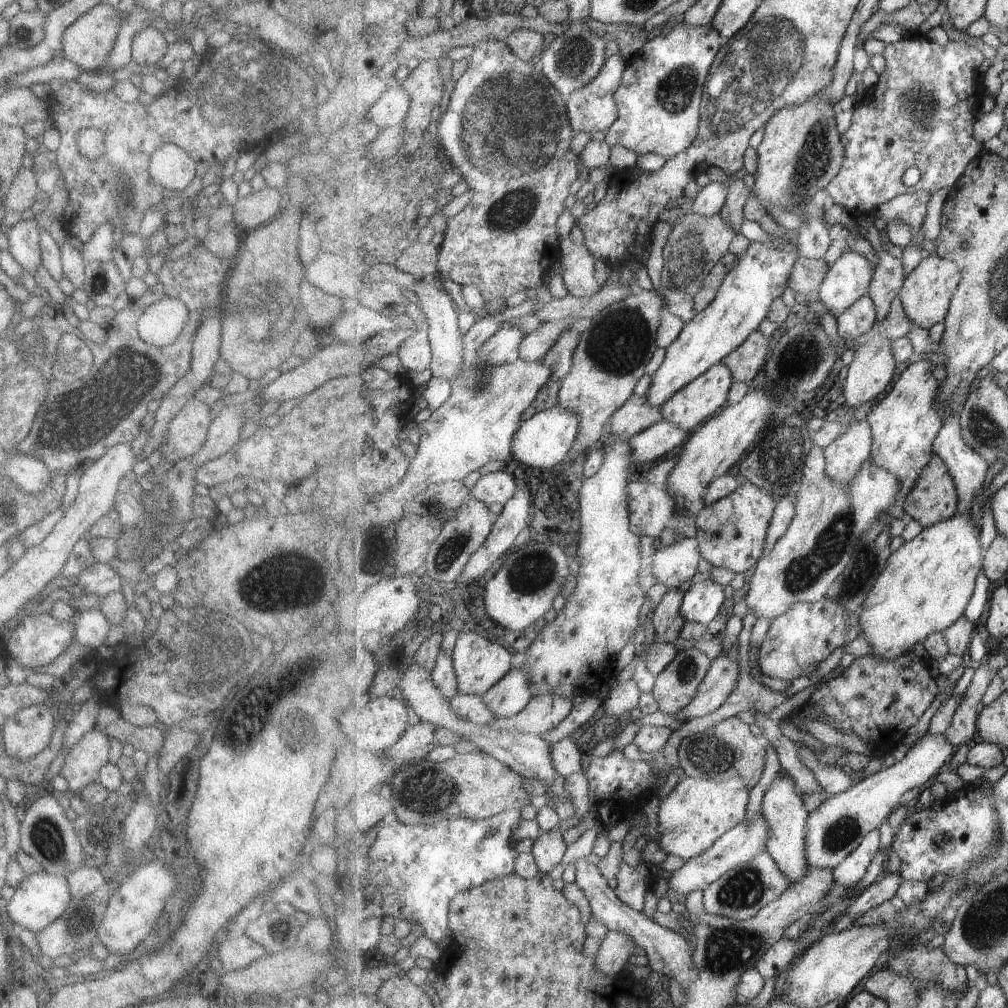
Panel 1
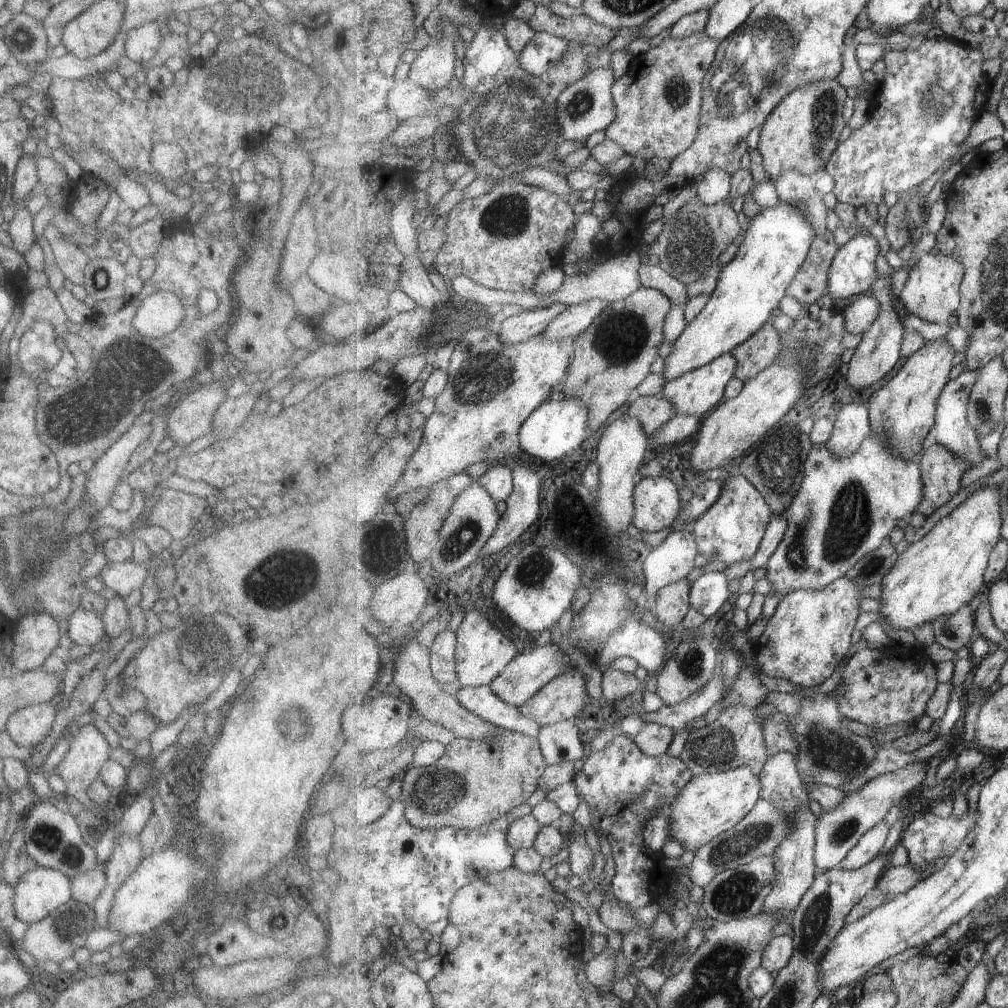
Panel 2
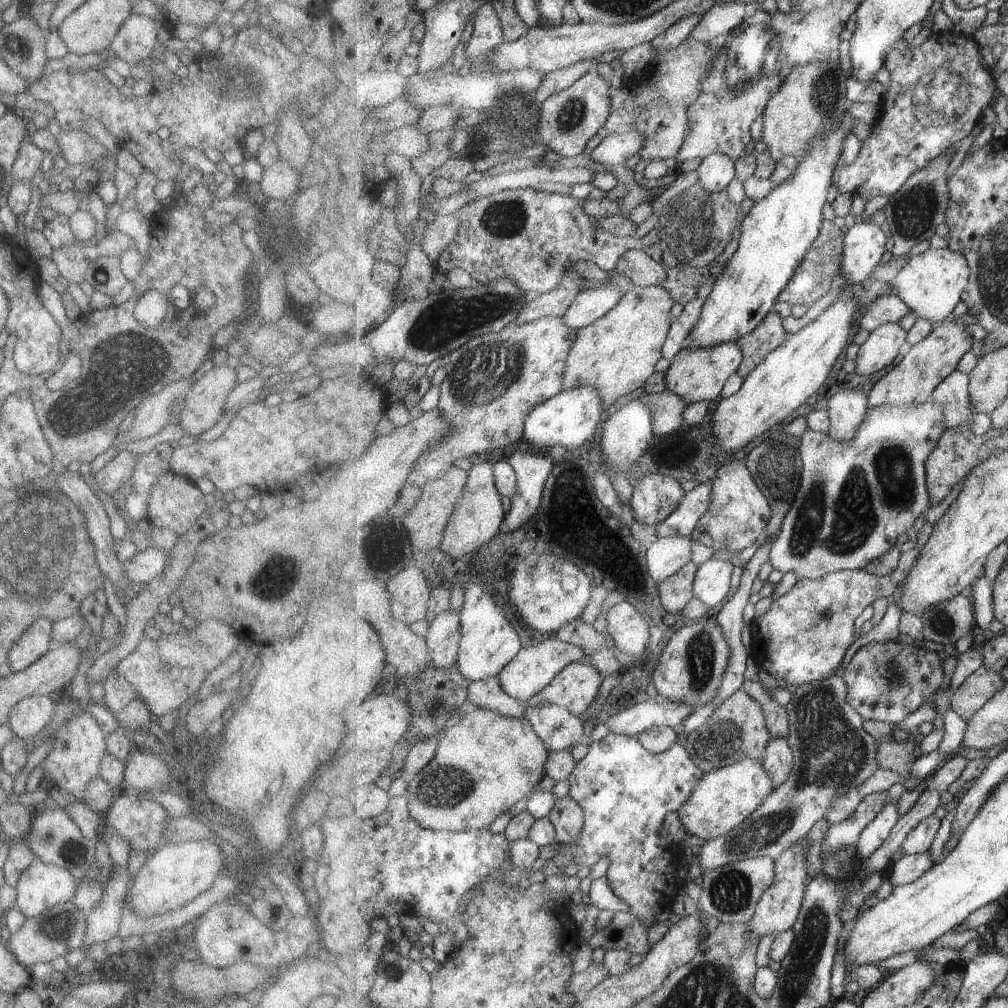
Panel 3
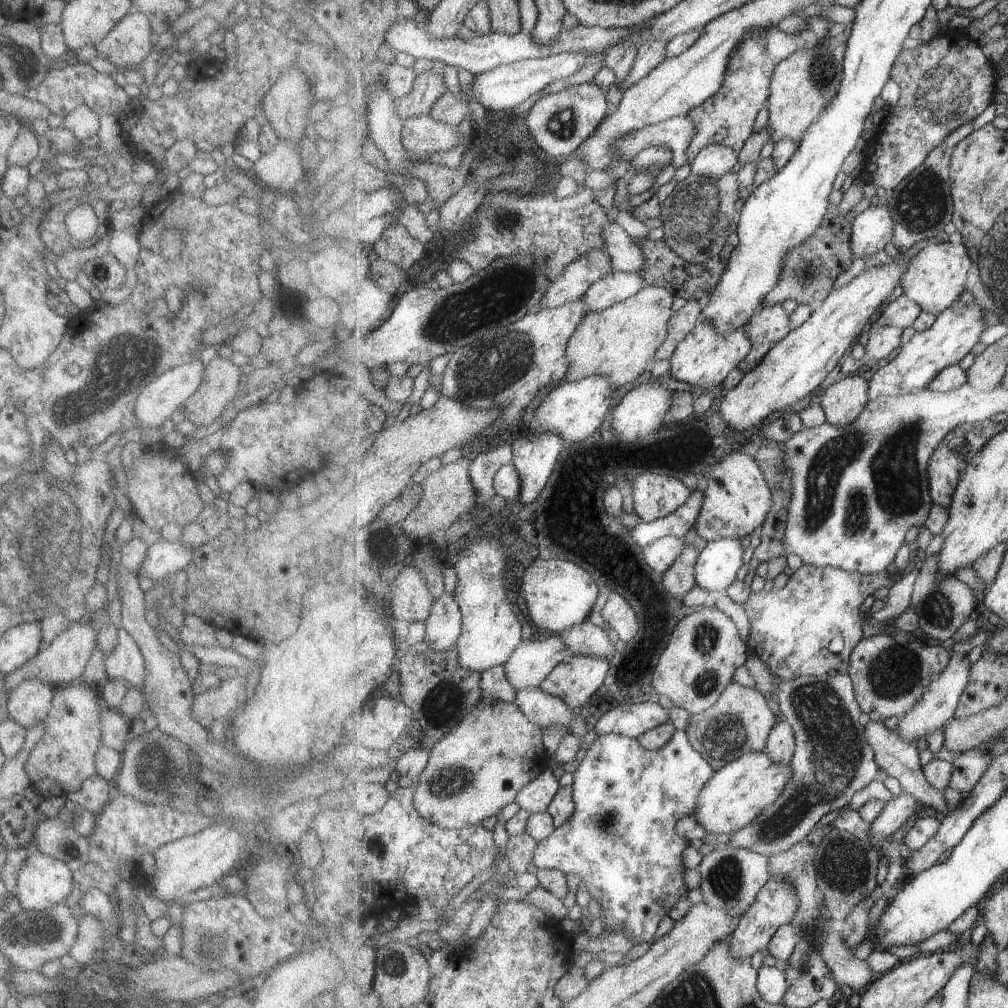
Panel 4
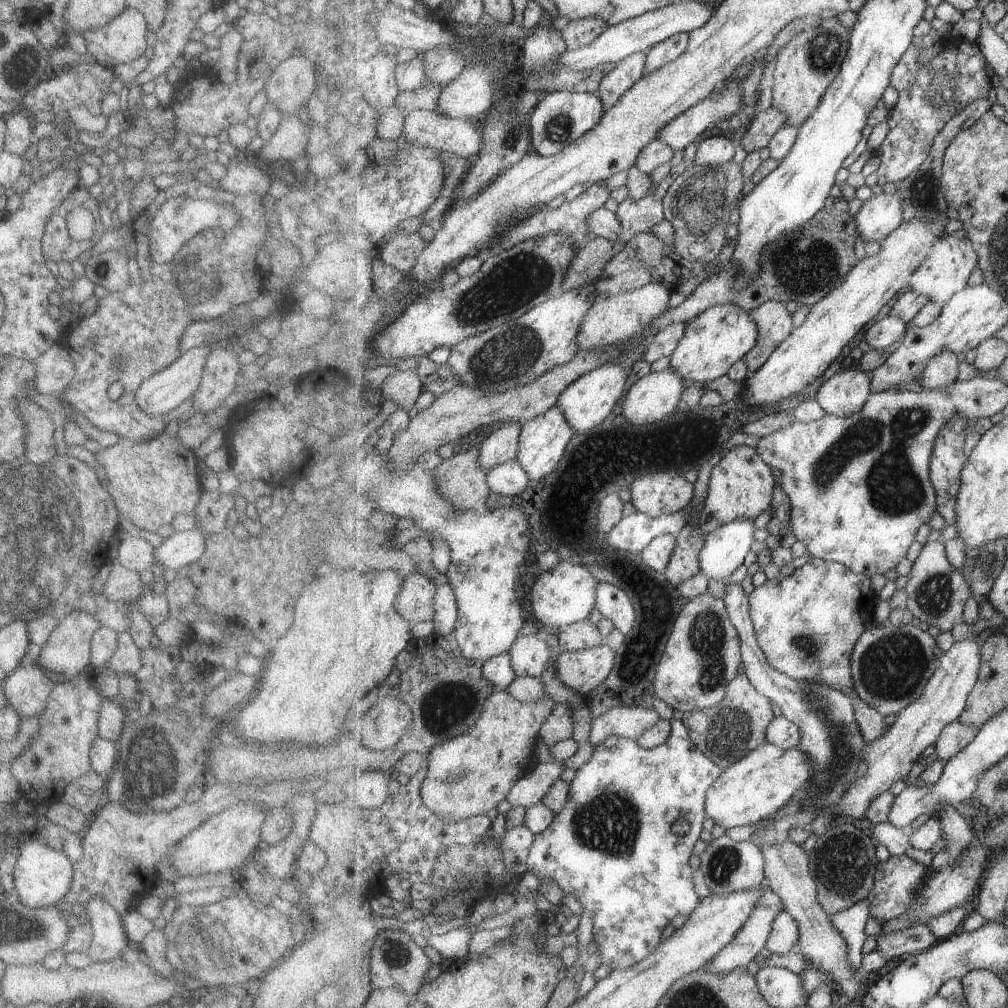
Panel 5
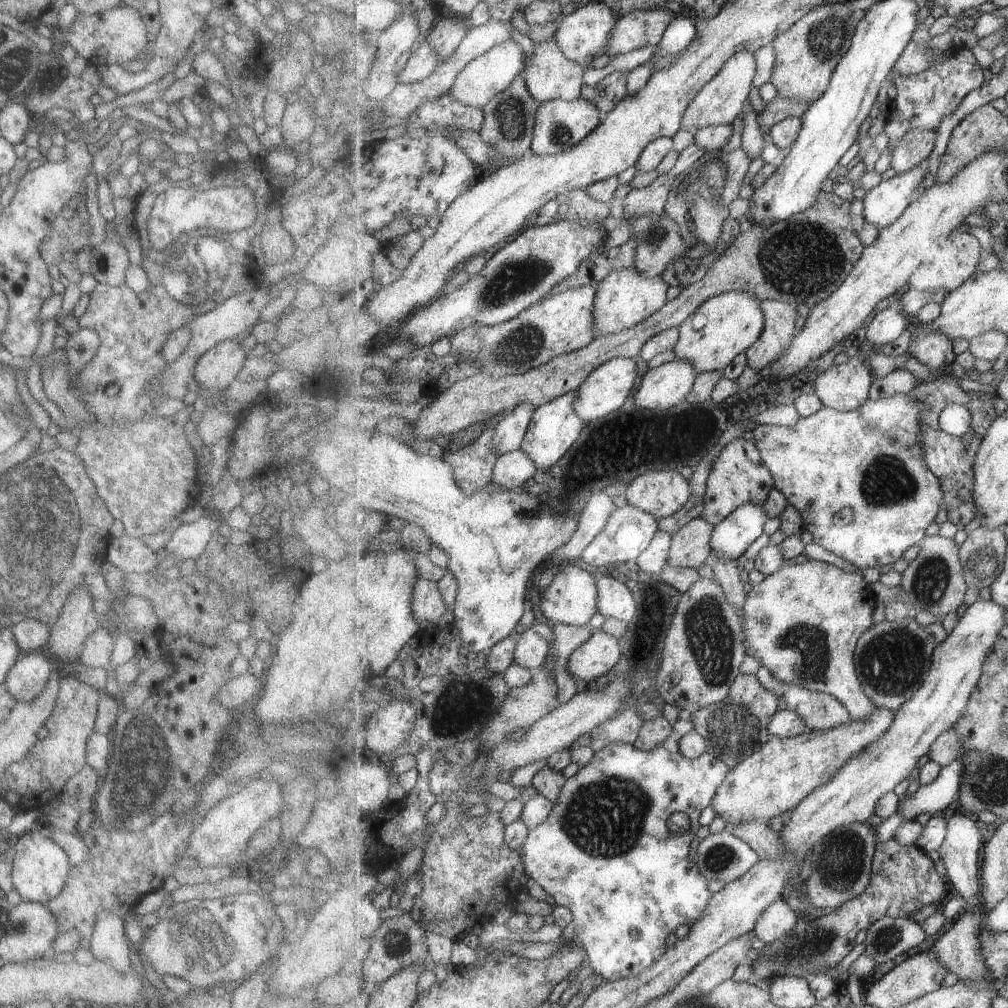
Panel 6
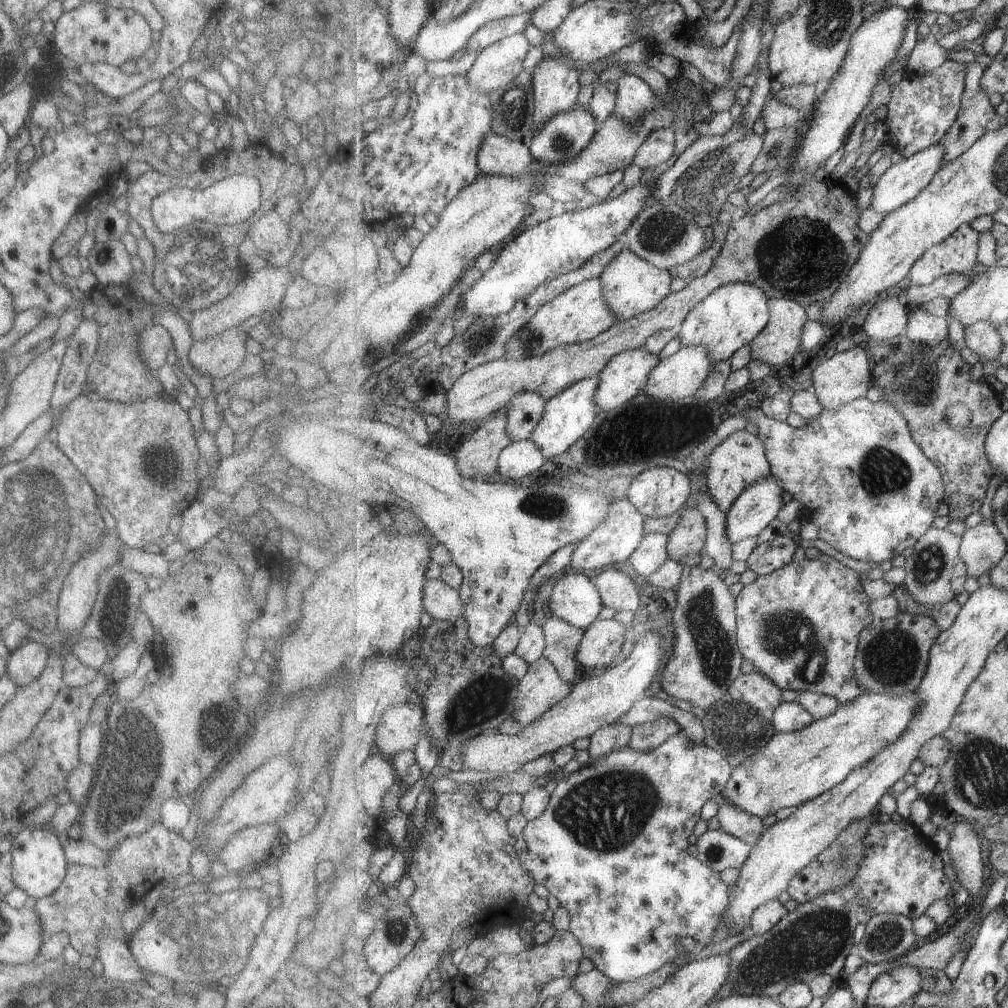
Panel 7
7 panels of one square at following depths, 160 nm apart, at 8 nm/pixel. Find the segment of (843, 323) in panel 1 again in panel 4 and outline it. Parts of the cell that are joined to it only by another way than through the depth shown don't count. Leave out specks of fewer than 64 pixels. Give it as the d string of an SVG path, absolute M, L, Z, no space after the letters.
M904 292L891 301L880 314L876 322L876 326L893 325L894 327L907 328L907 326L913 327L917 317L924 310L913 302Z

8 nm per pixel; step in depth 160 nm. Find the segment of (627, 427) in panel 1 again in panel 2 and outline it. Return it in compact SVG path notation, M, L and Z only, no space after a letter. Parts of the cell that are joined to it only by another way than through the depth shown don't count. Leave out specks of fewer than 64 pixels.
M635 395L625 414L637 417L648 435L654 435L659 427L667 424L676 414L672 402L661 397Z

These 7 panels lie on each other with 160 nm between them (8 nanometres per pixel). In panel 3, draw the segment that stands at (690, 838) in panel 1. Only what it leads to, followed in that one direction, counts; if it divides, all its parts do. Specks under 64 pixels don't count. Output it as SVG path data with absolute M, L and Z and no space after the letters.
M743 759L738 763L704 773L692 797L677 813L688 835L697 836L707 842L741 826L774 790L772 778L762 763Z

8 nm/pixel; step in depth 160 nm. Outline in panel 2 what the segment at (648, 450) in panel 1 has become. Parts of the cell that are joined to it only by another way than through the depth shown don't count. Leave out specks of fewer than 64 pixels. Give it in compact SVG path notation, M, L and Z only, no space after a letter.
M677 413L667 424L657 429L654 435L649 435L648 448L669 448L673 444L681 444L689 440L695 432L700 430L703 420L698 416Z

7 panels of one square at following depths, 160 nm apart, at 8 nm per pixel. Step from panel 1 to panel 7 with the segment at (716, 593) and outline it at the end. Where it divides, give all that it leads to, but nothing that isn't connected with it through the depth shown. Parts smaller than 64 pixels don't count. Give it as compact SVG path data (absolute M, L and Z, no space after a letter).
M772 474L757 481L733 503L727 515L727 536L733 544L759 536L781 512L784 488Z

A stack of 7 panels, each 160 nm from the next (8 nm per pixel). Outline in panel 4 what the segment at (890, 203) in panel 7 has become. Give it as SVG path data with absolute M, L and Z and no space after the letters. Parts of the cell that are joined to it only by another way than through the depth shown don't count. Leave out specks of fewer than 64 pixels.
M873 203L854 217L852 250L856 258L877 254L889 242L894 242L896 222L886 206Z

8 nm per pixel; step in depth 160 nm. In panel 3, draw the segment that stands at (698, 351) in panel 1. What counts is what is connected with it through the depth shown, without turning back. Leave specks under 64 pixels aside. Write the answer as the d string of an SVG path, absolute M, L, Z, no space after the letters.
M845 117L836 129L813 141L809 156L794 176L745 214L738 249L706 299L699 322L689 335L688 346L710 349L736 343L752 333L773 311L773 304L820 236L824 224L823 206L829 196L835 167L843 154L843 140L851 132L853 120Z

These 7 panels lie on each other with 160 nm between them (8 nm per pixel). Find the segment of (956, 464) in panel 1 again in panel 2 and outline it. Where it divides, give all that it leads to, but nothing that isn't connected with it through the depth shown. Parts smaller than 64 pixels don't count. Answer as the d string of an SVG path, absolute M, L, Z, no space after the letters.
M965 370L956 379L950 380L941 393L936 410L936 425L933 430L931 442L947 447L954 455L968 463L970 466L981 464L985 457L979 444L977 431L969 424L968 404L970 394L979 378L979 370Z

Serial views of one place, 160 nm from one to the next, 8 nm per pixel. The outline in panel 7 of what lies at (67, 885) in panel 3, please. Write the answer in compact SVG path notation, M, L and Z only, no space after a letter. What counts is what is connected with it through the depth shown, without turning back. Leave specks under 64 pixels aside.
M25 827L8 838L10 841L10 871L15 887L34 900L51 894L63 880L66 873L65 860L60 836L51 834L42 827Z

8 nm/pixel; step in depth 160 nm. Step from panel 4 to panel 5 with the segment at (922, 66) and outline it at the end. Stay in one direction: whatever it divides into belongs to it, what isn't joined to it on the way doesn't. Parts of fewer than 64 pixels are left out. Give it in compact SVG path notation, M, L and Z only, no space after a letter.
M965 38L949 39L943 50L931 62L919 64L916 47L909 47L907 54L897 63L892 72L892 86L898 91L898 102L889 112L889 132L880 144L880 165L876 172L888 182L897 185L911 173L920 168L931 152L937 135L948 125L949 120L958 115L965 107L979 99L989 98L991 77L987 73L987 61L981 47L969 43Z

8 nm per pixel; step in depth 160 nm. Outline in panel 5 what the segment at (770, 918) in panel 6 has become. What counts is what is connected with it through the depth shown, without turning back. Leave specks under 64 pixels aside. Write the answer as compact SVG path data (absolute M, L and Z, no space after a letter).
M783 910L775 919L773 932L766 948L778 955L787 955L798 949L800 942L800 926L793 915Z

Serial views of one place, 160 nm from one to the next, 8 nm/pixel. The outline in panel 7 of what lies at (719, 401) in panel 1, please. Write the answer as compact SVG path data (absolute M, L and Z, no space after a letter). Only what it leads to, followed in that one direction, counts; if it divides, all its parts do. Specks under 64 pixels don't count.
M729 283L715 290L704 301L701 301L679 327L678 338L681 347L703 345L709 349L713 362L729 361L730 358L746 344L751 344L763 329L769 324L771 311L769 310L770 298L768 294L757 285L751 283Z

